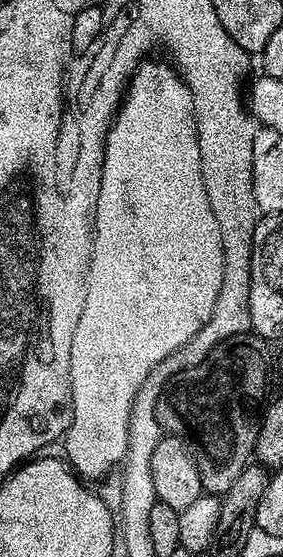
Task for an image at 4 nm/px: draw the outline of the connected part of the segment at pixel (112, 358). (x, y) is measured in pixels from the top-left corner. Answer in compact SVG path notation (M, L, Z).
M142 59L136 70L133 71L121 107L117 109L113 123L109 125L109 133L105 136L97 213L93 219L93 249L91 250L89 273L85 279L87 302L83 302L83 314L79 314L79 322L75 326L75 338L71 338L69 377L71 378L73 413L69 419L69 428L63 437L63 445L65 444L63 456L69 468L86 481L97 480L100 476L107 475L116 464L118 467L124 461L129 451L129 421L133 418L133 405L137 403L137 395L143 382L147 382L147 376L151 374L151 370L155 370L155 366L159 366L159 362L163 362L171 353L178 352L209 321L215 310L215 302L219 302L219 290L223 290L223 278L225 277L223 238L219 222L211 210L211 202L207 202L207 186L203 186L201 151L197 137L197 115L193 95L189 85L185 83L185 77L172 63L164 64L161 60L153 59Z

